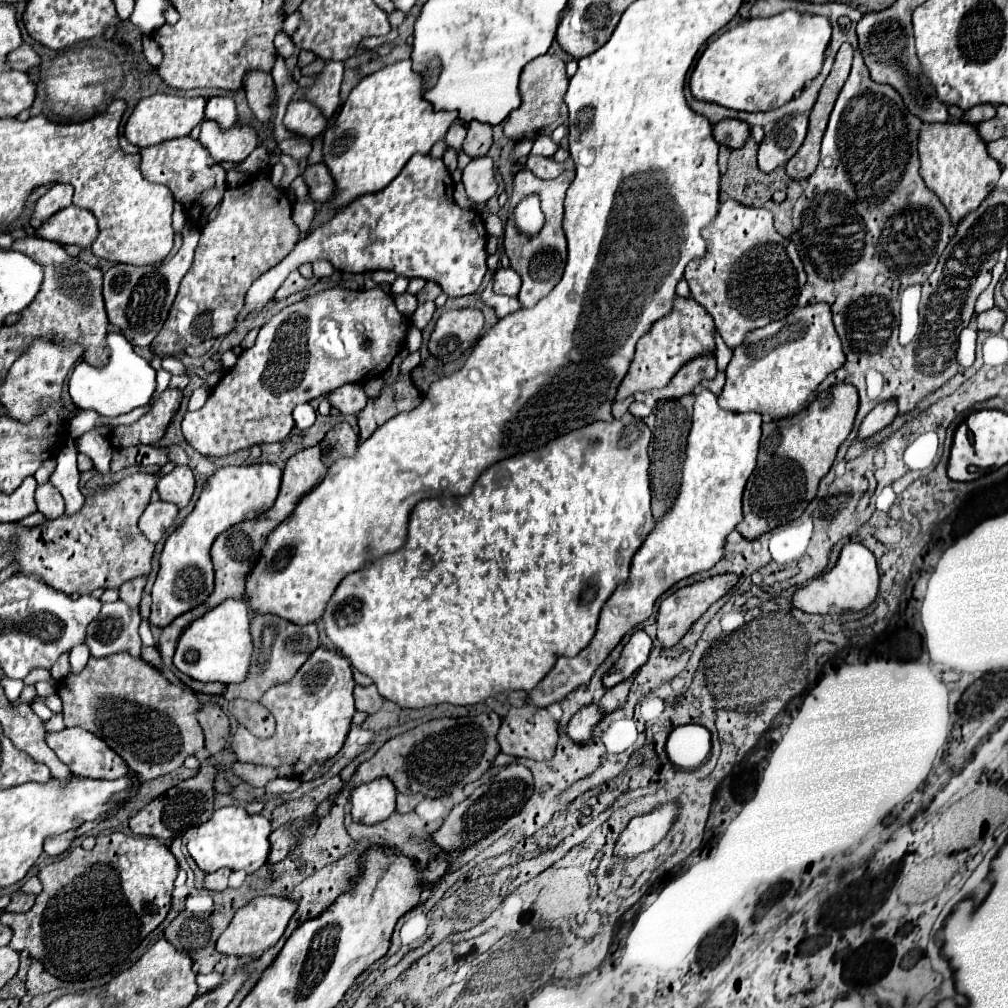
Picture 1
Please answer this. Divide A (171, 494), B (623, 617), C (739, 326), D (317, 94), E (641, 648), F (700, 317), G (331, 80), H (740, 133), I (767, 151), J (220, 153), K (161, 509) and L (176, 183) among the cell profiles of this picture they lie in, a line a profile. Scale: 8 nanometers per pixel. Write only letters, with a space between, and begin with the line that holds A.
A
B
C
D G
E
F
H
I
J
K
L

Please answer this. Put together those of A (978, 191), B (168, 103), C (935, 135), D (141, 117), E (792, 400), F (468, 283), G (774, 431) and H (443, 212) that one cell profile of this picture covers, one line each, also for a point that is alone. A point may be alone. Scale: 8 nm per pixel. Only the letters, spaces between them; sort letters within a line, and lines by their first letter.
A C
B D
E
F H
G

